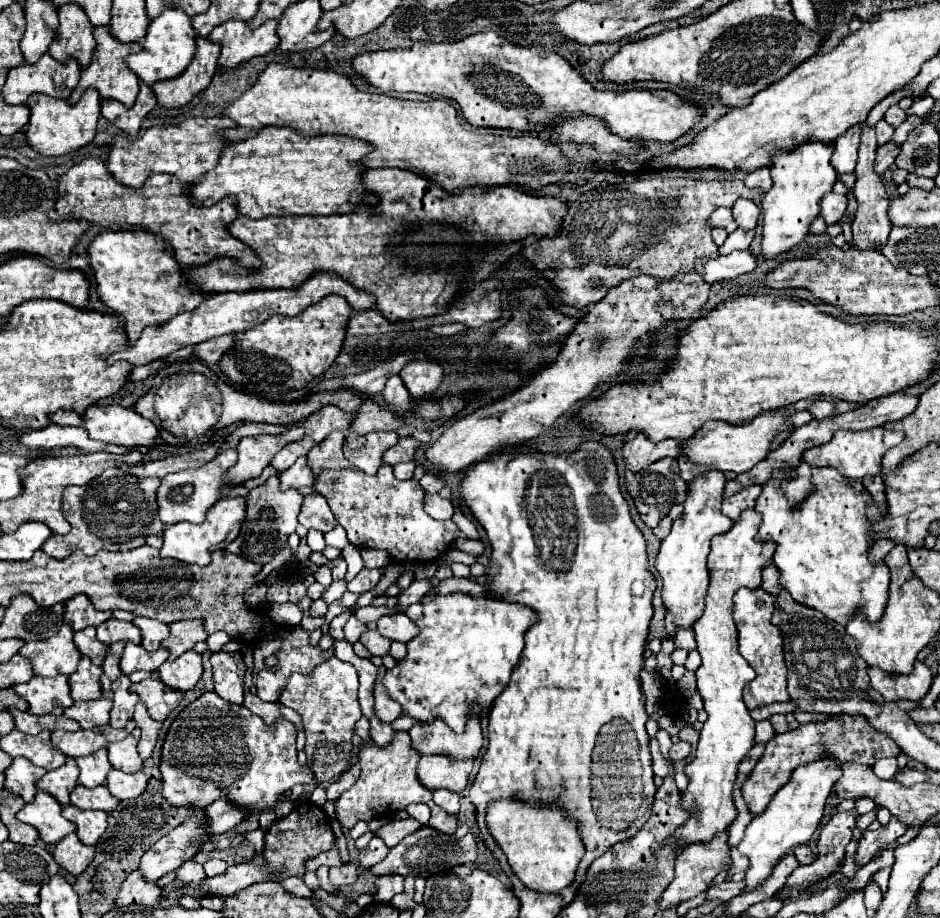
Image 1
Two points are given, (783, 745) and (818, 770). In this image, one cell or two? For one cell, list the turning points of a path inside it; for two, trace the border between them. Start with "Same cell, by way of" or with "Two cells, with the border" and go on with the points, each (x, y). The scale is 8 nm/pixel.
Two cells, with the border (753, 817), (757, 817), (757, 815), (765, 812), (777, 791), (789, 782), (793, 771), (797, 767), (822, 758), (831, 758), (841, 764)

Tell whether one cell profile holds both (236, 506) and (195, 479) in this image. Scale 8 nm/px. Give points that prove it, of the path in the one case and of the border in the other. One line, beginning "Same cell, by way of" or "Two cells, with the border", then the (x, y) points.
Two cells, with the border (166, 526), (183, 521), (194, 524), (202, 523), (206, 519), (207, 511), (220, 498), (224, 497)

